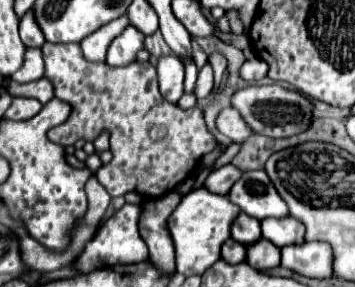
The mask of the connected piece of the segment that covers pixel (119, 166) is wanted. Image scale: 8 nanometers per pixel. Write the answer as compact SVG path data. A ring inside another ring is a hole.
M46 42L40 50L46 62L46 76L54 82L54 96L72 104L72 116L64 124L48 130L48 138L52 142L76 142L76 138L92 142L102 132L108 132L110 152L114 154L114 158L110 164L104 164L96 172L96 178L108 190L110 196L124 196L126 192L138 192L148 198L160 198L164 196L166 190L178 188L188 176L192 176L202 156L216 146L214 136L208 132L204 124L204 116L200 108L182 110L176 104L168 104L160 96L156 68L150 62L132 62L122 68L110 68L108 64L88 64L78 44ZM154 126L158 126L162 134L158 134L158 138L152 140L150 130Z

